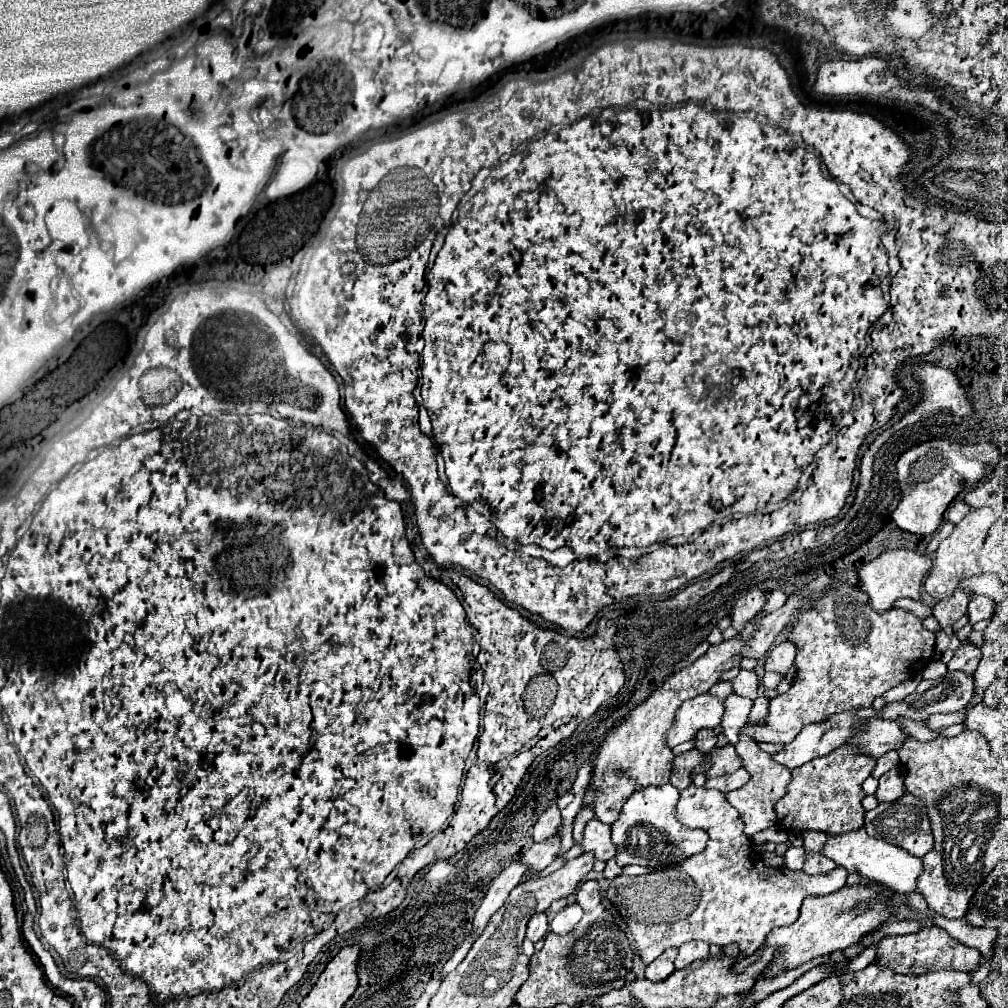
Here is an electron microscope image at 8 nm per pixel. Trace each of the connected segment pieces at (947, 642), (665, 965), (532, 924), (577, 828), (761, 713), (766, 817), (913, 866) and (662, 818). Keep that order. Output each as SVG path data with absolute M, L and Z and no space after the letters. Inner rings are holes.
M943 630L938 631L936 634L936 651L943 652L945 650L957 650L961 645L962 641L960 641L955 634L948 635Z
M668 948L666 952L662 952L660 958L656 958L652 964L646 966L646 978L652 980L652 982L666 980L674 972L674 958L676 958L676 954L678 954L676 948Z
M538 912L538 914L534 914L534 916L530 918L530 922L528 922L526 938L536 944L536 942L542 940L546 934L548 934L548 918L546 918L544 912Z
M586 807L580 811L573 824L573 839L575 844L580 844L583 839L583 830L586 823L595 817L594 811L590 807Z
M760 696L760 698L754 700L754 708L750 712L750 720L764 720L766 712L768 712L768 700L764 696Z
M740 736L740 742L736 744L736 754L742 760L742 768L746 768L750 772L750 780L748 784L744 784L738 790L732 790L726 794L726 800L738 810L742 822L744 822L744 834L748 838L752 838L756 832L766 830L770 826L776 824L776 816L774 816L774 802L780 800L786 792L786 786L790 782L790 770L776 764L774 760L770 760L770 754L762 752L758 742L754 742L748 736Z
M864 828L838 834L838 836L828 836L828 842L824 844L822 850L830 860L834 860L838 866L846 868L848 872L856 872L866 880L882 882L888 888L892 888L898 894L910 894L916 890L916 878L922 872L922 860L904 852L904 848L898 848L894 844L888 844L884 840L870 838Z
M672 784L646 786L636 790L622 808L620 820L612 824L612 842L618 846L618 866L638 864L644 868L668 868L706 848L708 834L700 828L688 828L676 818L680 790Z

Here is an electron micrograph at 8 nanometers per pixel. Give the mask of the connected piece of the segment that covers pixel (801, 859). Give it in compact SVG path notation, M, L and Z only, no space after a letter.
M791 847L786 856L784 856L784 864L790 870L801 870L805 862L804 847Z

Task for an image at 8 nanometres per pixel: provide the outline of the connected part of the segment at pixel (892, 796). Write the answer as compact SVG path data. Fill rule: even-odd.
M896 766L890 772L886 772L884 776L880 776L878 780L878 790L876 790L876 798L878 802L894 802L900 796L904 796L904 768Z

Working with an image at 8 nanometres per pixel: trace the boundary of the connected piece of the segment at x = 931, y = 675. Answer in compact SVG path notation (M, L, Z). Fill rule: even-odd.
M936 660L936 662L930 662L924 670L922 670L922 678L924 680L938 680L940 676L944 676L948 670L946 670L946 664L944 662L940 662L940 660Z

